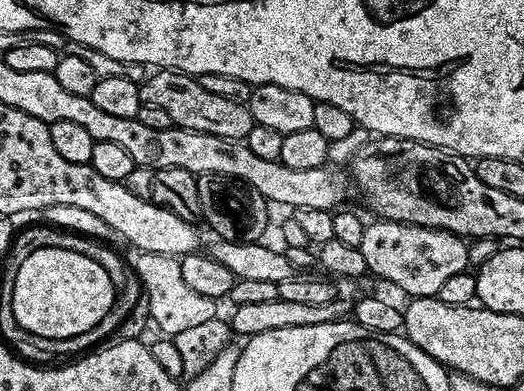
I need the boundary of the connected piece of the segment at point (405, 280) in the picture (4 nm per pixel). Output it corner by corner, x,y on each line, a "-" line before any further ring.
384,219
370,220
363,231
363,259
367,259
367,267
372,276
382,277
389,285
409,293
414,297
436,297
439,287
451,279
451,275
459,275
470,268
469,249
464,240
456,233
448,233
446,229
428,229
422,225
404,225
402,221
387,221

